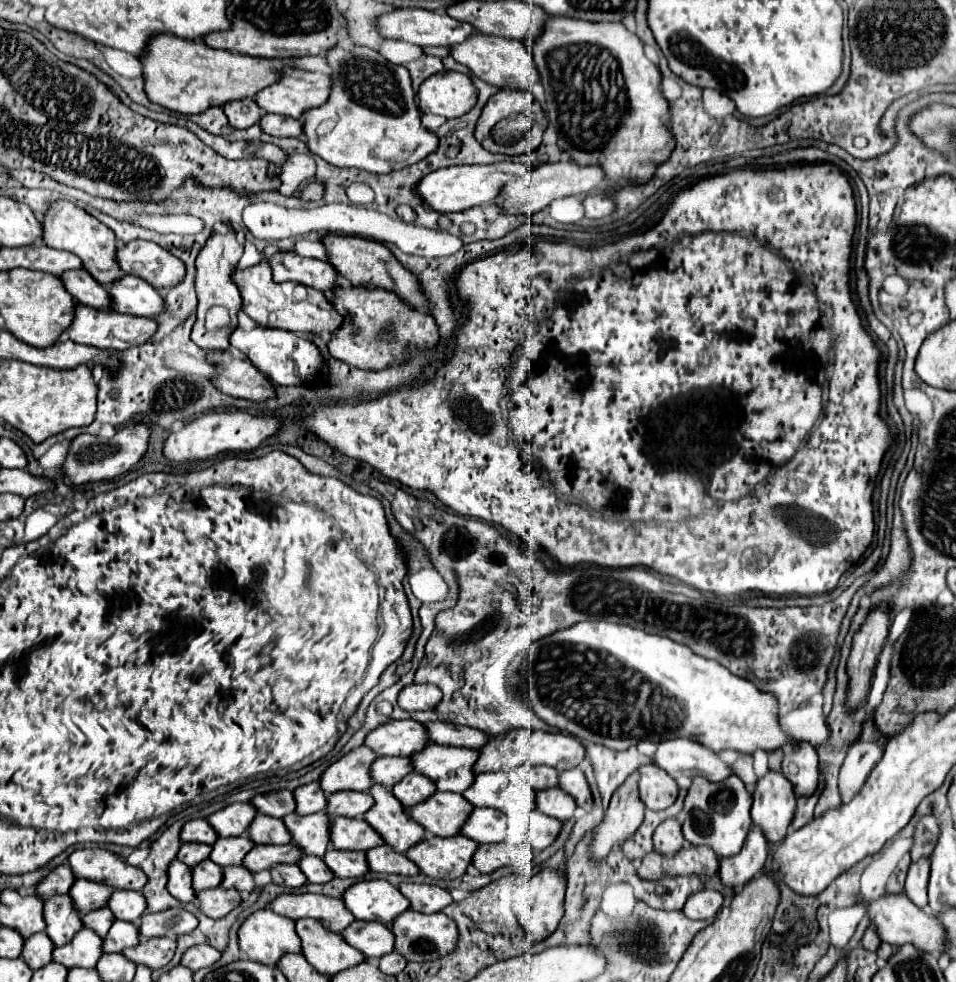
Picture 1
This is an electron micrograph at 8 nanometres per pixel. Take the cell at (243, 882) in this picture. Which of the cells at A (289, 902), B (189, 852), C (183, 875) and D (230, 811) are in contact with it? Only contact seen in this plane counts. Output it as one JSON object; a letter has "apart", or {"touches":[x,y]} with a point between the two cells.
{"A":"apart","B":"apart","C":"apart","D":"apart"}

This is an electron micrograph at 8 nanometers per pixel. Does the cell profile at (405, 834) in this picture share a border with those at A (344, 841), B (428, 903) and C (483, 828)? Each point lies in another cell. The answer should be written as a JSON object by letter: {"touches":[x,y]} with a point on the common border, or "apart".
{"A":{"touches":[373,829]},"B":"apart","C":"apart"}

